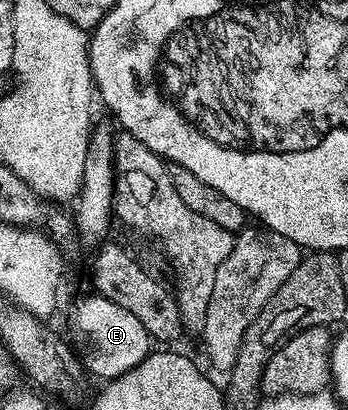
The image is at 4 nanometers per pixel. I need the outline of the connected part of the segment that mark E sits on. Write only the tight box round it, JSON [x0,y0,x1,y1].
[71,296,153,380]

